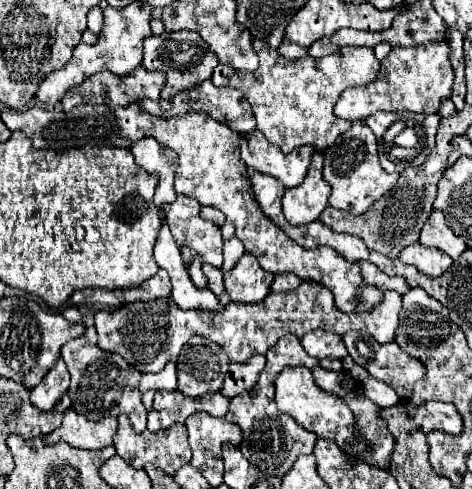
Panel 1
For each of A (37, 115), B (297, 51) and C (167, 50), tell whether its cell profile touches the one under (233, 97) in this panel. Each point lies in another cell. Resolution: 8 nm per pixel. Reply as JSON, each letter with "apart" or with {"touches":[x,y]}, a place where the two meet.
{"A":{"touches":[190,111]},"B":"apart","C":{"touches":[183,89]}}

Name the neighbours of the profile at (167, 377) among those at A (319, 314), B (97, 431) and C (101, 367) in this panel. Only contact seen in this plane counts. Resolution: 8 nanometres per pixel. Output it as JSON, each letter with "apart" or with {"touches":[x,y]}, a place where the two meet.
{"A":{"touches":[160,370]},"B":"apart","C":{"touches":[138,385]}}

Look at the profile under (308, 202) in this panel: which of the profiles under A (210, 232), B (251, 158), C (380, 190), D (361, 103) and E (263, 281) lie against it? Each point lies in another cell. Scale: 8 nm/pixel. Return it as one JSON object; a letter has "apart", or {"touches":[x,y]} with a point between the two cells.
{"A":"apart","B":{"touches":[306,172]},"C":{"touches":[325,179]},"D":"apart","E":"apart"}

